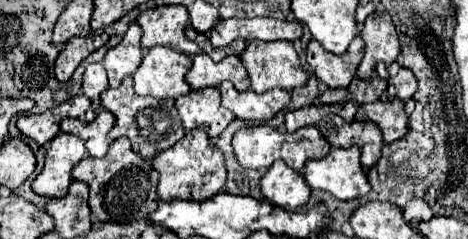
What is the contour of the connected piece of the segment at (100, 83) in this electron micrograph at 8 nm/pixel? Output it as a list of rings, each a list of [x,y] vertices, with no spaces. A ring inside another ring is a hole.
[[[89,64],[85,74],[83,74],[83,94],[91,98],[91,108],[95,106],[95,110],[101,108],[101,102],[99,102],[99,94],[103,90],[107,90],[109,84],[107,84],[107,72],[103,68],[103,64]]]

